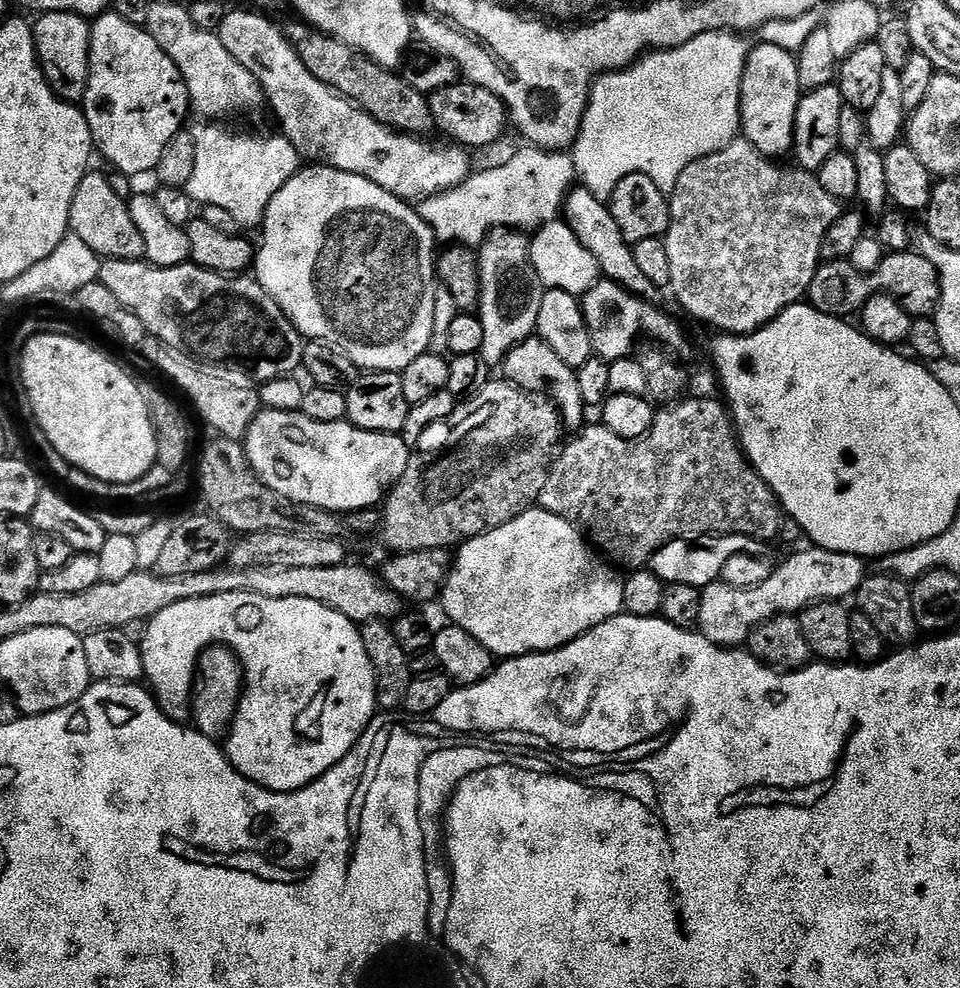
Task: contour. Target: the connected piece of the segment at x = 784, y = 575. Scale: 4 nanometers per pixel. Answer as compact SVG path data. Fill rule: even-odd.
M808 546L805 552L796 552L789 560L773 567L770 578L753 588L735 588L723 582L707 584L700 593L702 610L698 631L710 642L722 648L747 645L749 636L762 622L776 616L799 614L821 600L844 602L855 597L864 581L865 561L854 554L831 552L825 548Z

